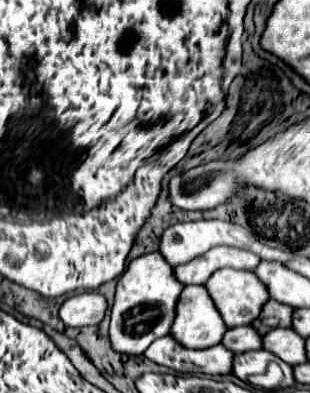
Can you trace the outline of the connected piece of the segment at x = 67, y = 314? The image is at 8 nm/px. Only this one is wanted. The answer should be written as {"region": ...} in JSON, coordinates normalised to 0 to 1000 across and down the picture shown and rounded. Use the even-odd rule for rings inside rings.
{"region":[[[268,746],[216,756],[190,781],[190,812],[210,832],[274,832],[306,827],[332,812],[345,771],[313,746]]]}

